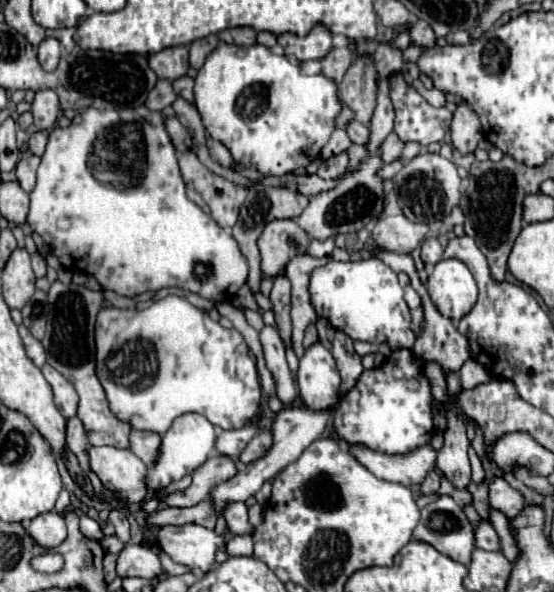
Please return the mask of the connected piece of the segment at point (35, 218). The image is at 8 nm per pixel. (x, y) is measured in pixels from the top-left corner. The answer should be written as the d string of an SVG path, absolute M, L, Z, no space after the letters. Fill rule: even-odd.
M87 107L83 113L79 113L71 119L69 127L65 127L65 129L55 127L49 133L49 143L47 143L47 149L41 157L39 169L37 169L37 185L29 193L29 197L31 197L31 205L29 205L29 213L27 213L27 223L31 225L31 229L43 237L43 241L51 247L53 255L61 261L61 265L67 271L87 271L89 275L93 275L99 281L99 285L103 289L115 291L119 295L135 297L139 293L157 291L161 287L181 287L181 289L187 289L187 291L197 293L197 295L201 295L205 299L211 299L211 301L227 301L247 281L247 273L249 273L247 259L241 253L233 235L227 233L223 227L219 227L207 213L203 213L185 195L185 183L181 179L179 165L177 165L177 153L175 153L175 147L171 143L171 137L167 133L163 121L153 125L137 109L125 107L125 109L103 109L103 111L99 111L99 109Z

